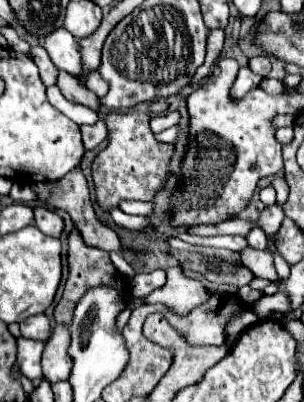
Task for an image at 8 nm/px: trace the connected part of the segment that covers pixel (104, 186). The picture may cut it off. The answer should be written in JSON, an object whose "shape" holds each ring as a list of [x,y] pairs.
{"shape":[[[129,109],[129,111],[107,111],[107,147],[93,161],[93,181],[97,189],[97,199],[103,209],[117,207],[121,199],[135,201],[151,201],[151,193],[155,193],[167,177],[167,165],[173,155],[173,145],[155,141],[149,115]]]}

